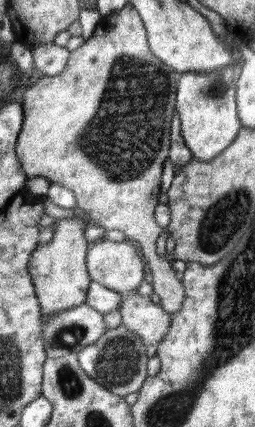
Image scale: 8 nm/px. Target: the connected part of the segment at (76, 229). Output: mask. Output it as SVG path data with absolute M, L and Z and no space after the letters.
M79 212L78 216L57 220L51 241L44 245L40 243L31 253L28 271L44 318L54 318L59 311L85 303L91 282L86 261L89 246L85 236L87 220Z

